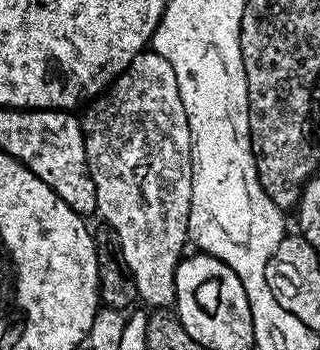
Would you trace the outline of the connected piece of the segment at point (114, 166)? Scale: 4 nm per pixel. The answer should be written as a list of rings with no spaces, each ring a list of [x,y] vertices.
[[[144,50],[103,94],[86,104],[85,110],[81,115],[85,157],[97,193],[98,214],[103,214],[102,222],[112,227],[119,238],[127,271],[135,282],[136,296],[144,299],[148,308],[170,308],[175,301],[175,270],[184,258],[183,246],[189,243],[187,226],[193,197],[189,117],[181,101],[177,73],[173,73],[173,65],[165,57]]]

